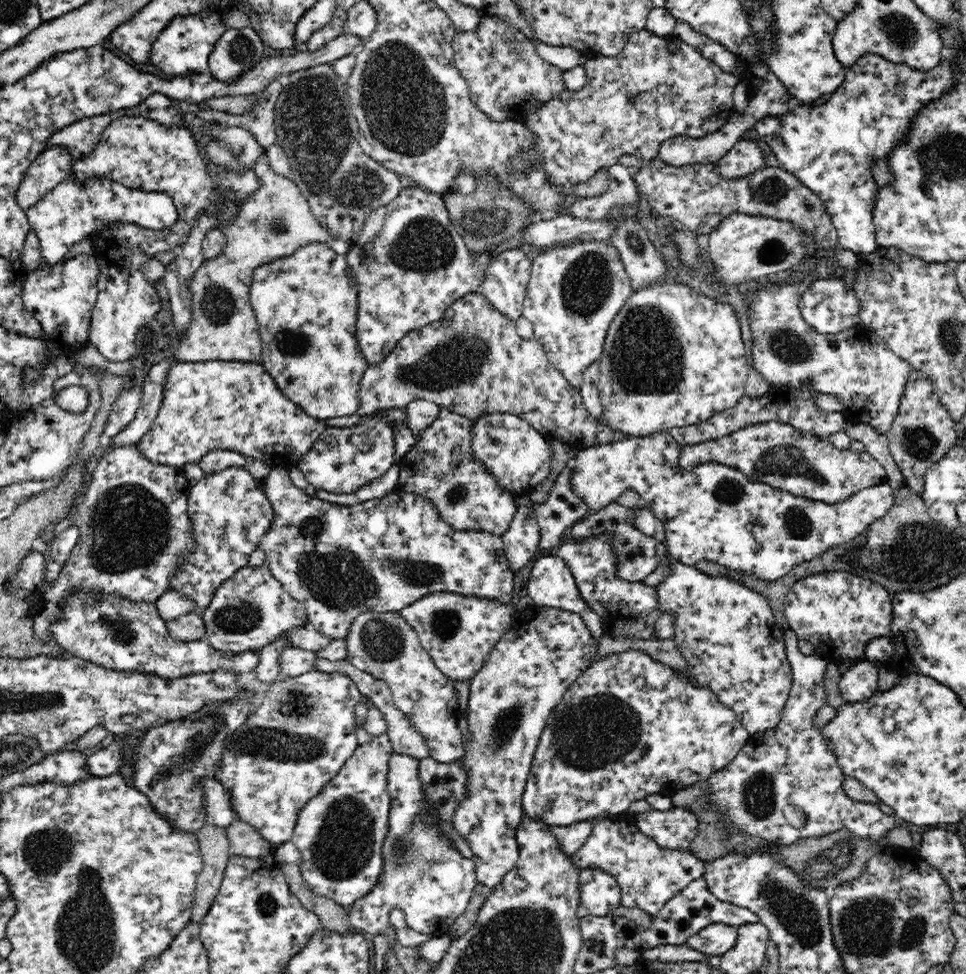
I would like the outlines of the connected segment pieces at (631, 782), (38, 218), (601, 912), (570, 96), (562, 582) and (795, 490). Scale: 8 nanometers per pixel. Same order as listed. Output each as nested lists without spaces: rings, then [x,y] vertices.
[[[628,649],[603,659],[593,661],[591,665],[572,683],[563,694],[563,699],[549,714],[546,726],[540,736],[540,742],[532,761],[531,771],[526,780],[526,788],[522,792],[522,806],[532,820],[549,826],[576,824],[582,820],[597,817],[610,817],[624,811],[628,812],[630,804],[648,795],[671,797],[679,790],[689,787],[700,780],[707,780],[710,775],[724,768],[747,743],[749,732],[737,719],[736,713],[724,706],[709,688],[700,686],[689,673],[676,674],[672,668],[656,662],[648,653],[636,649]]]
[[[71,172],[36,204],[27,208],[26,214],[31,230],[40,239],[40,270],[48,270],[53,264],[61,263],[69,248],[90,235],[102,232],[108,224],[112,226],[121,222],[150,230],[164,230],[178,220],[176,205],[164,192],[137,191],[106,177],[92,177],[80,183]]]
[[[580,869],[581,903],[591,916],[608,916],[621,905],[622,890],[616,879],[600,869]]]
[[[646,29],[641,30],[628,39],[619,55],[600,55],[588,59],[583,67],[587,81],[580,90],[564,89],[525,118],[523,125],[529,128],[535,141],[531,149],[522,149],[516,158],[510,160],[513,172],[526,172],[530,166],[540,163],[548,182],[558,187],[580,184],[601,168],[609,169],[619,164],[625,154],[633,154],[642,163],[652,161],[659,157],[660,145],[668,138],[702,138],[718,132],[736,115],[733,94],[739,83],[737,77],[724,72],[699,50],[674,35],[656,36]]]
[[[544,553],[542,557],[536,559],[536,562],[531,565],[532,569],[525,594],[528,594],[534,604],[538,606],[559,608],[580,615],[584,619],[584,623],[588,625],[592,637],[598,641],[604,635],[602,619],[600,619],[600,615],[596,611],[588,607],[588,603],[584,601],[584,597],[580,595],[576,581],[572,576],[572,571],[570,571],[563,559],[558,555]]]
[[[780,422],[746,426],[720,439],[681,446],[678,462],[686,470],[704,462],[717,462],[739,470],[758,483],[826,504],[840,503],[863,488],[887,482],[886,469],[868,451],[836,449],[830,440],[817,439]]]

